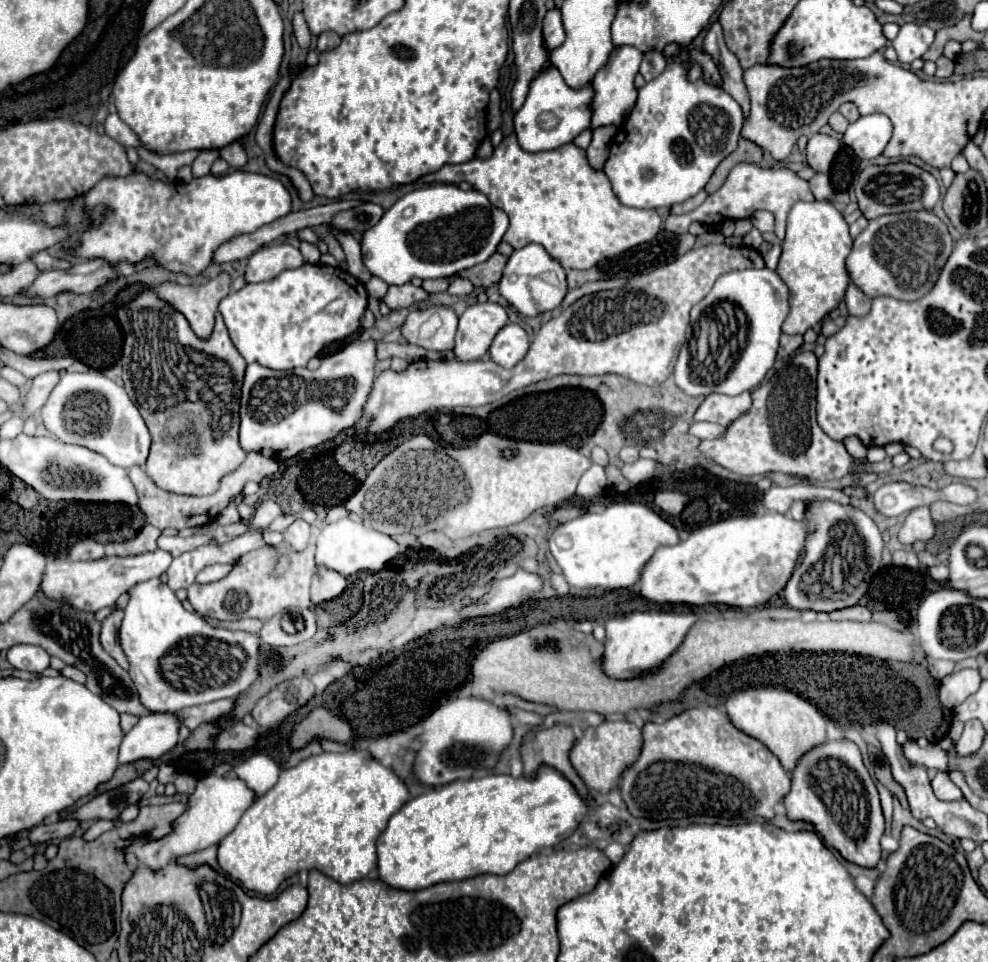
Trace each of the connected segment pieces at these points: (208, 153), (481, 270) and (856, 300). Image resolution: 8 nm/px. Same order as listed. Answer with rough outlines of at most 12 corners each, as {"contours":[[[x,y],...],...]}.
{"contours":[[[202,150],[192,164],[194,176],[210,174],[218,150]],[[496,252],[486,262],[460,272],[474,288],[500,282],[508,256]],[[854,284],[846,290],[850,316],[866,316],[870,312],[870,298]]]}

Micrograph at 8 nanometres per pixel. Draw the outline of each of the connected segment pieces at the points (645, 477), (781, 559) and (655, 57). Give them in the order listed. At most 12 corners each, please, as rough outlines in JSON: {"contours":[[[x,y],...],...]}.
{"contours":[[[636,460],[624,464],[622,474],[632,484],[642,484],[654,478],[656,460]],[[804,522],[706,524],[658,548],[638,592],[754,608],[784,590]],[[646,52],[640,74],[650,82],[666,68],[662,52]]]}

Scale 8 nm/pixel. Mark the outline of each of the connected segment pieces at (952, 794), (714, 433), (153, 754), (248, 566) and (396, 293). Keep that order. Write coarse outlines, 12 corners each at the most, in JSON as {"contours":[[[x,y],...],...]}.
{"contours":[[[948,772],[932,778],[934,794],[940,800],[964,800]],[[694,422],[690,434],[700,440],[720,438],[726,432],[720,424]],[[152,712],[124,736],[120,764],[178,744],[182,718]],[[272,548],[244,554],[192,608],[216,620],[268,620],[310,606],[312,560],[272,576]],[[414,284],[390,286],[384,302],[392,310],[428,300]]]}

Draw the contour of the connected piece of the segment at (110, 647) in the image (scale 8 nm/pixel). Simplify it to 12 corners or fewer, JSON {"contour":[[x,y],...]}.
{"contour":[[122,610],[102,620],[100,644],[126,670],[128,662],[118,644]]}

